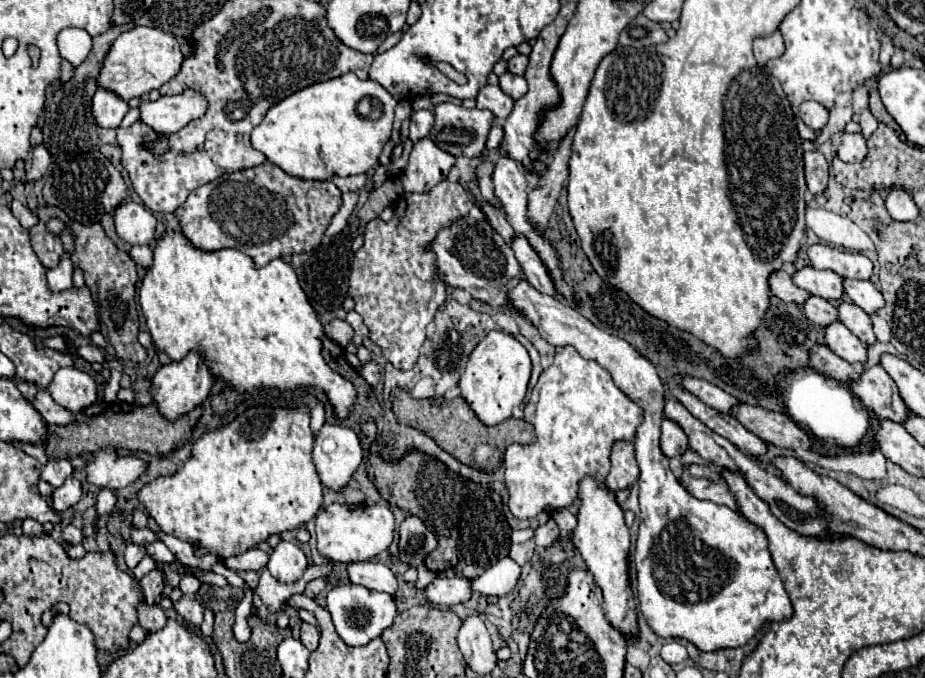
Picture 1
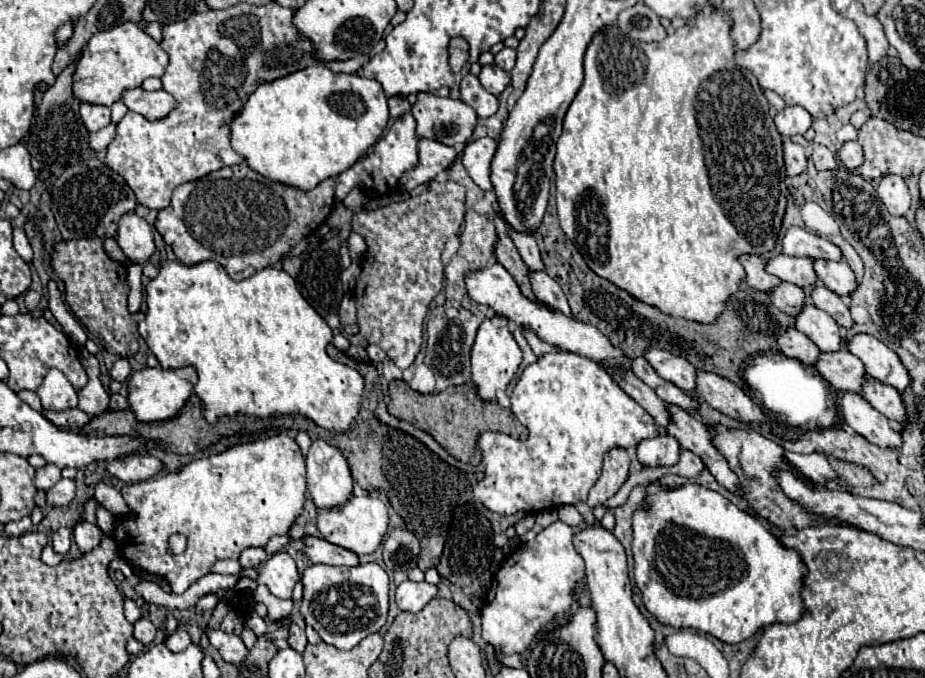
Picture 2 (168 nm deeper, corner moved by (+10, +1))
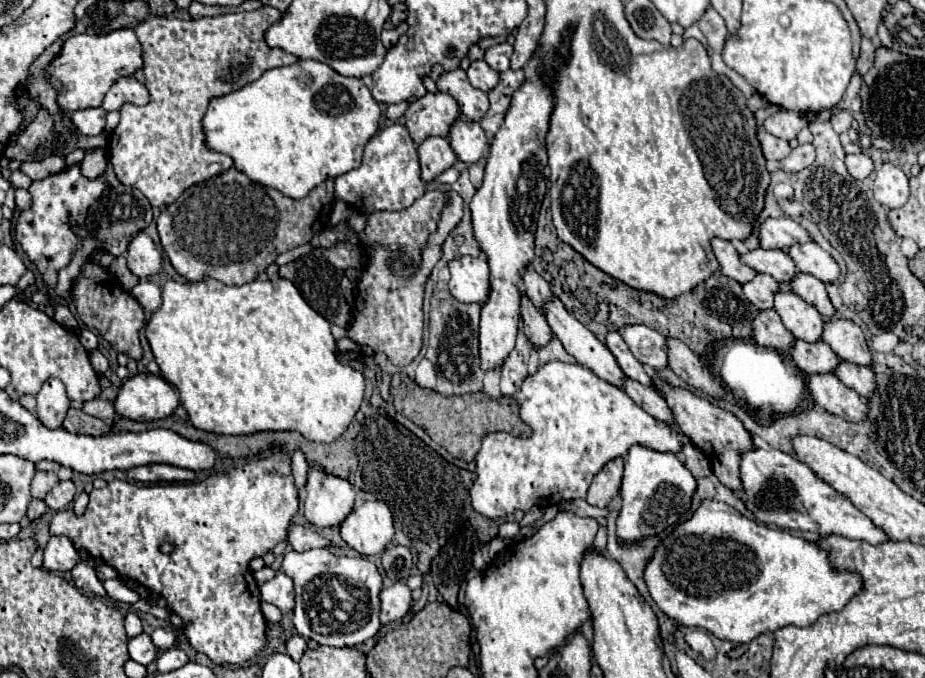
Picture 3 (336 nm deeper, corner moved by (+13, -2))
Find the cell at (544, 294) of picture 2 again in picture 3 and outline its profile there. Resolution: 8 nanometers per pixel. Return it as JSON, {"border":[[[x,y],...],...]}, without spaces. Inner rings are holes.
{"border":[[[555,298],[553,302],[549,302],[545,308],[547,308],[547,316],[545,316],[545,318],[547,318],[553,334],[561,340],[563,348],[565,348],[579,364],[587,366],[589,370],[593,370],[599,378],[607,380],[609,384],[615,384],[615,386],[623,384],[623,376],[625,376],[625,374],[623,374],[623,370],[619,368],[619,364],[615,364],[615,356],[611,356],[611,352],[607,352],[607,346],[605,346],[601,340],[597,340],[595,334],[591,334],[579,320],[575,320],[575,316],[571,316],[571,314],[563,308],[563,304],[559,302],[559,298]]]}

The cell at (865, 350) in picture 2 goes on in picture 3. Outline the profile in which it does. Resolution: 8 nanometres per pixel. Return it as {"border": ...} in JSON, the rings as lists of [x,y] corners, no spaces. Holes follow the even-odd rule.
{"border":[[[825,318],[821,340],[825,340],[841,360],[871,366],[871,356],[863,330],[855,322],[845,318]]]}

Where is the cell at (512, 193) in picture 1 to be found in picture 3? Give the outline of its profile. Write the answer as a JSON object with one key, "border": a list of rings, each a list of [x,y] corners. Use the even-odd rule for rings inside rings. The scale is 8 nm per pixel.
{"border":[[[459,116],[451,124],[449,144],[455,150],[455,154],[459,156],[459,160],[475,164],[485,156],[489,140],[487,140],[483,128],[479,126],[479,122],[475,122],[475,120],[465,122],[463,116]]]}

